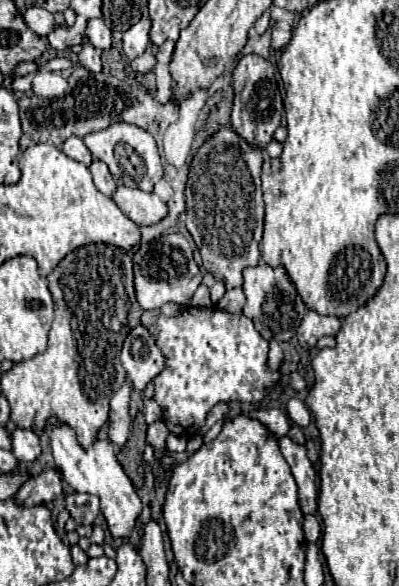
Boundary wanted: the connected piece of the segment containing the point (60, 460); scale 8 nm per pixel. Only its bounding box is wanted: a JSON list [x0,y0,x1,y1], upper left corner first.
[48,420,142,540]

